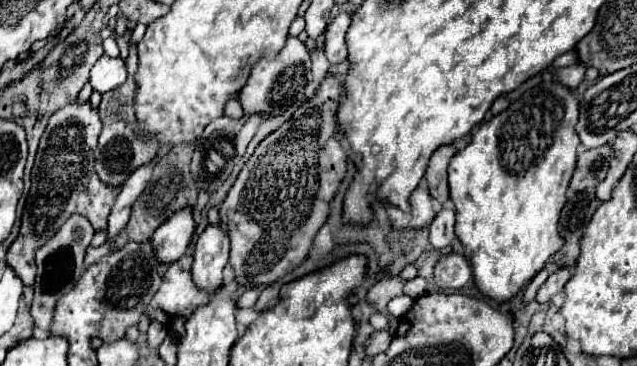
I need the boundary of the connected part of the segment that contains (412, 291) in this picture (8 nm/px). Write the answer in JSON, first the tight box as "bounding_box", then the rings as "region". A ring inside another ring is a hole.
{"bounding_box":[403,280,427,298],"region":[[[409,280],[403,286],[403,294],[411,296],[411,298],[417,298],[417,296],[421,296],[425,292],[425,286],[427,286],[425,280]]]}

